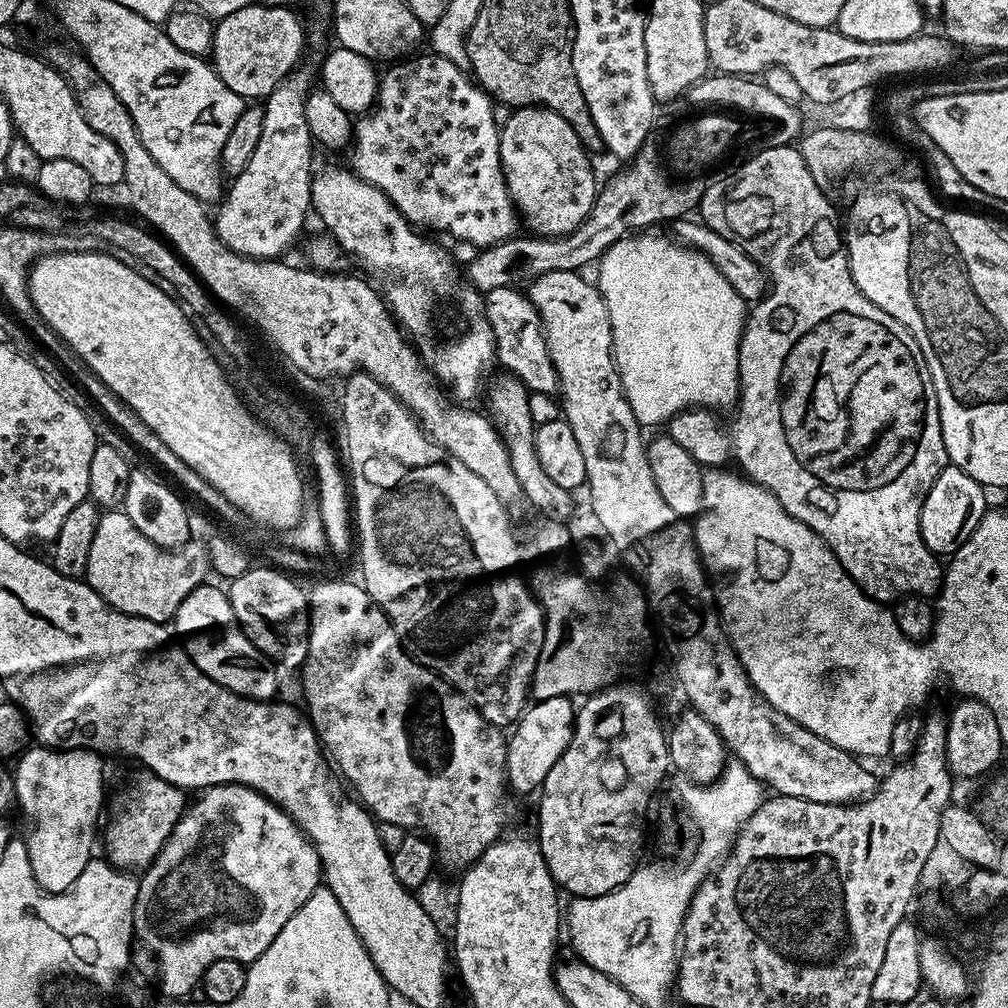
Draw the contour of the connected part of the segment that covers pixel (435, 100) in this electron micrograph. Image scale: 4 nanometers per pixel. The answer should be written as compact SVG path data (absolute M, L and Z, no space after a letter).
M426 54L426 56L418 57L417 60L412 59L414 58L404 58L399 62L389 63L385 67L388 68L385 72L383 69L382 75L378 80L376 103L372 105L369 111L363 113L357 119L360 120L357 124L356 121L354 124L354 135L350 140L350 145L352 144L351 171L355 172L367 184L373 184L378 190L382 190L386 194L386 198L390 198L393 206L413 226L419 226L421 229L433 228L436 232L449 232L450 235L457 236L458 239L465 240L468 244L476 244L475 247L477 249L489 248L491 244L500 244L504 240L512 239L518 232L518 209L513 204L512 195L509 194L508 187L504 181L504 171L500 161L501 125L496 123L492 113L492 105L494 103L492 97L476 83L469 73L460 70L458 66L454 65L447 58Z

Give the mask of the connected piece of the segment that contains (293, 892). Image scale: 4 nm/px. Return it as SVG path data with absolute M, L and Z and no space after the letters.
M219 784L213 788L203 789L197 800L193 799L184 810L184 817L174 826L166 846L156 856L156 861L149 868L143 869L139 877L140 889L136 905L132 911L132 955L130 964L137 968L148 980L157 980L160 983L159 995L164 998L184 998L187 992L197 991L200 980L204 977L206 966L210 962L218 962L222 958L251 962L256 960L278 938L278 930L294 918L298 906L314 894L314 890L321 887L322 869L320 859L312 841L305 836L296 822L287 816L273 800L267 800L261 792L247 788L245 784Z

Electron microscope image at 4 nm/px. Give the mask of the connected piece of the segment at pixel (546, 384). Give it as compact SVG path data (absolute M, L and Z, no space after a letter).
M519 287L490 290L484 301L484 313L488 316L496 339L496 360L501 364L499 367L517 376L528 388L529 393L553 395L559 389L560 376L550 358L550 350L544 337L544 324L527 295Z

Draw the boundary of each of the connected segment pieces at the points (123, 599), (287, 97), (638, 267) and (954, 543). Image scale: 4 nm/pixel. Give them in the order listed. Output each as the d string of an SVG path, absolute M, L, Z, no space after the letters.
M122 510L103 513L90 546L88 583L112 608L147 620L168 622L182 606L186 594L205 583L210 576L208 545L203 539L189 539L183 548L159 548Z
M297 67L263 101L262 138L246 170L227 185L217 212L214 212L216 237L232 252L254 260L275 260L296 240L304 219L312 208L312 148L310 126L306 126L306 98L313 91L314 76Z
M644 230L639 234L629 234L622 237L614 246L604 251L604 255L598 261L600 268L600 280L598 287L604 296L606 310L610 314L610 326L612 327L612 357L616 359L616 372L620 376L620 384L624 388L624 397L630 402L630 410L634 410L634 418L641 426L648 424L660 424L672 419L680 412L687 412L690 408L707 408L709 410L731 409L737 403L740 395L740 339L744 333L744 321L746 319L746 301L734 291L734 286L722 278L718 272L718 266L710 262L710 258L704 252L697 252L694 248L677 242L671 235L655 236L652 230Z
M947 467L938 474L934 486L930 486L930 494L922 502L920 511L920 533L930 551L937 557L948 558L961 548L974 534L978 522L984 516L986 489L979 484L970 474L966 474L960 468Z

